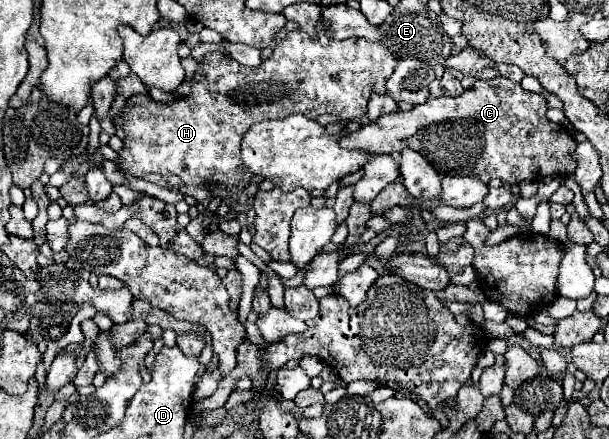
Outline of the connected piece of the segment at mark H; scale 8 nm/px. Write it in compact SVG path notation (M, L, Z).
M303 29L289 31L287 39L281 41L279 45L275 45L271 57L269 57L267 61L263 61L263 63L261 63L259 67L255 67L255 69L237 63L237 61L231 59L229 55L223 55L223 53L207 53L207 55L203 57L201 65L199 65L199 67L201 67L201 73L205 73L205 77L201 77L201 81L193 85L191 95L187 95L187 97L177 97L177 99L169 101L169 103L155 101L151 95L143 95L143 93L133 95L133 97L127 99L127 103L125 103L123 111L121 111L121 123L123 123L125 139L123 139L123 149L119 151L119 159L117 159L115 163L119 165L119 169L121 169L125 175L139 177L139 179L141 179L141 177L147 177L147 175L151 175L151 173L159 173L159 175L171 173L171 175L177 175L177 177L183 181L183 185L221 185L221 187L225 187L225 189L231 191L231 193L243 191L243 189L251 183L251 177L253 177L251 171L243 165L241 153L239 153L239 149L241 149L241 139L243 139L243 135L249 131L249 125L259 123L259 121L263 121L263 119L285 119L285 117L289 117L289 115L293 115L293 113L301 113L301 115L305 115L307 119L317 119L317 117L323 115L323 113L333 113L333 115L337 115L343 123L353 121L353 119L357 119L357 117L363 117L363 115L367 113L367 101L371 99L371 95L373 95L373 93L385 93L385 81L387 81L387 77L391 77L395 65L397 65L397 59L395 59L387 49L383 49L379 43L371 43L371 41L365 41L365 39L343 39L343 41L331 41L327 47L323 47L319 41L309 39L309 35L307 35Z

